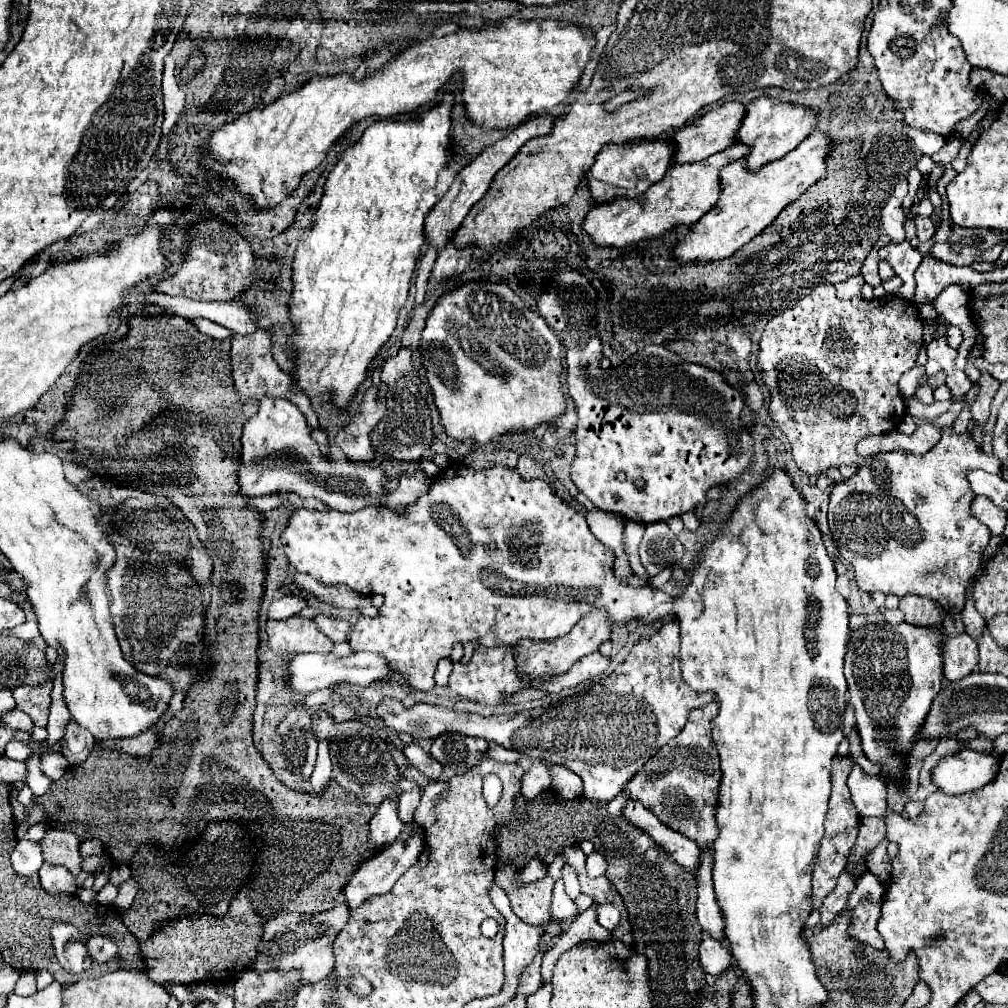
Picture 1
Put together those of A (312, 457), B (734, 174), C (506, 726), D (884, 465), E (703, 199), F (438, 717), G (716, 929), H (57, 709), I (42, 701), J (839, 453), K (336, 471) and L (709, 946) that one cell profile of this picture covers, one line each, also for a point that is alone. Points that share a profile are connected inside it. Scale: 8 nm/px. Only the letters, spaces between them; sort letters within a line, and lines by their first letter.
A K
B
C F
D
E
G
H
I
J
L

